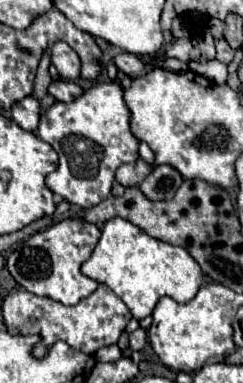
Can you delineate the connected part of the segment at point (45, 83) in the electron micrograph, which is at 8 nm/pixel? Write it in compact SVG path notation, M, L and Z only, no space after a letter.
M44 53L39 62L39 66L36 72L34 80L33 96L41 100L45 95L48 94L48 87L52 82L49 74L49 66L51 64L50 56Z

